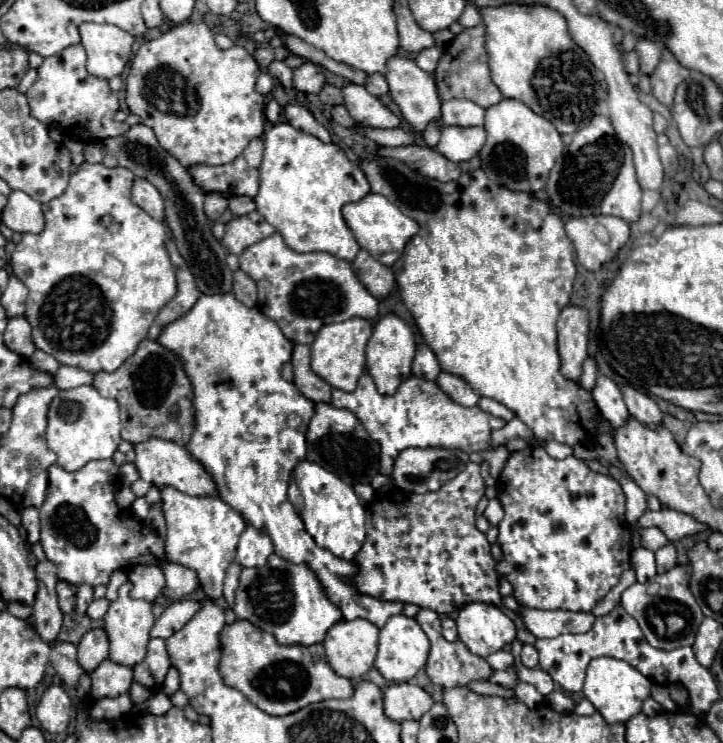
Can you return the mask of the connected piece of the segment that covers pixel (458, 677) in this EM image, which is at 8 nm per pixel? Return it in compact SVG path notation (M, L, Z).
M421 608L415 616L417 624L421 626L421 630L429 636L429 642L431 642L431 652L429 652L429 658L427 658L427 676L431 678L431 682L439 688L439 690L447 690L447 688L455 688L455 686L467 686L469 682L475 682L475 680L481 680L481 682L487 682L493 674L493 668L489 666L489 662L481 656L473 656L465 644L461 644L459 640L455 642L447 642L443 636L441 636L441 622L439 622L439 616L437 612L429 610L429 608Z

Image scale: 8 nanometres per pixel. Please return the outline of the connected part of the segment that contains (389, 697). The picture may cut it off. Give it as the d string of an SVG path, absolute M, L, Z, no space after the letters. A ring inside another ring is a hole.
M409 682L391 684L383 692L383 700L385 700L385 716L395 722L413 718L417 720L433 706L433 698L421 686Z

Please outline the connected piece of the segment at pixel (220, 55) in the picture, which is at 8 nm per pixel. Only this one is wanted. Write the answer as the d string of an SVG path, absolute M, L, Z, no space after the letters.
M185 22L181 26L173 26L169 32L161 34L159 38L153 38L153 40L147 40L139 52L135 54L133 62L131 62L131 70L129 70L129 76L127 76L127 106L133 114L137 114L141 118L141 122L149 128L153 128L159 144L169 152L173 154L185 168L191 168L195 164L207 164L207 166L221 166L221 164L229 164L231 160L235 160L245 148L247 144L251 142L251 138L257 138L257 136L263 136L263 124L265 124L265 98L255 90L255 80L257 76L261 74L261 68L259 64L253 60L253 56L243 48L243 46L233 46L229 50L221 50L215 46L213 42L213 34L211 30L203 24L203 22Z

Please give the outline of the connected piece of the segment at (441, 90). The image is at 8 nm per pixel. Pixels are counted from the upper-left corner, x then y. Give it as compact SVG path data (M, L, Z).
M485 26L463 30L453 38L453 42L447 46L447 50L439 60L435 80L437 80L437 94L441 96L441 100L467 98L481 104L483 108L489 108L503 100L501 90L493 84L489 76L489 64L487 64L487 52L485 52Z

